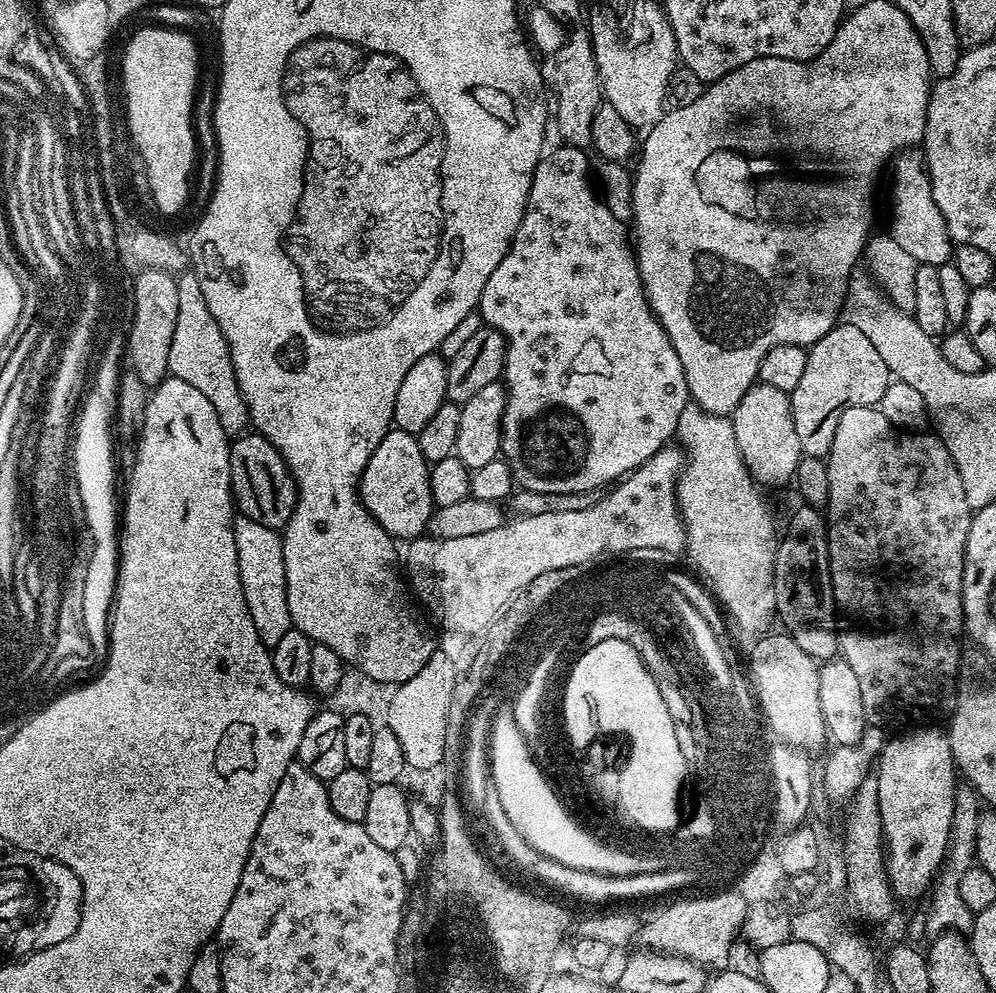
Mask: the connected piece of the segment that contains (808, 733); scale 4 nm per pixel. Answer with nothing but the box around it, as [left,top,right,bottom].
[746,630,829,754]

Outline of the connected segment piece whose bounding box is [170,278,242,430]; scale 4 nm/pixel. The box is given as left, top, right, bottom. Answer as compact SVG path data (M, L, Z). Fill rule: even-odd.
M188 278L186 282L183 281L179 287L180 320L177 322L175 347L172 349L171 371L174 373L175 379L182 382L190 382L190 386L194 386L194 390L201 392L206 398L206 402L210 402L210 406L214 406L214 414L218 414L220 425L225 430L232 430L232 428L236 427L239 429L242 424L241 408L236 403L233 390L229 384L228 363L224 360L224 350L220 344L220 338L214 330L214 326L210 324L210 318L206 318L206 306L202 304L200 287L197 286L195 279L192 278Z

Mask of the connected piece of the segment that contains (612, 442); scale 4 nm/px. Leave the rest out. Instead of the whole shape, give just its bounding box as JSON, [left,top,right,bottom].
[482,147,690,494]

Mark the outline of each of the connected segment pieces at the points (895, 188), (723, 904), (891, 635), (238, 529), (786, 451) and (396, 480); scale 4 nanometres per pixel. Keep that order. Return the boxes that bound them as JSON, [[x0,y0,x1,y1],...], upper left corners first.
[[890,148,954,265],[638,892,749,969],[826,406,974,726],[230,523,288,654],[730,382,802,490],[362,430,438,542]]

